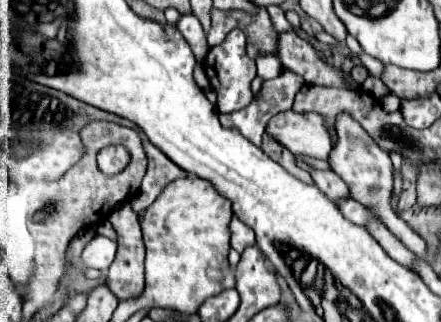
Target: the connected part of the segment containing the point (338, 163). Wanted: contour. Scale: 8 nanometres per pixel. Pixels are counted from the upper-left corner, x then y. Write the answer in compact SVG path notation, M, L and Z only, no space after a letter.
M341 112L337 116L335 130L337 130L337 144L331 151L328 162L335 174L341 176L343 182L349 186L349 196L361 202L363 206L373 206L379 212L379 216L383 216L391 232L395 232L395 236L399 236L399 240L403 240L403 244L407 244L407 248L411 248L419 258L423 258L425 242L401 218L397 218L395 210L389 204L393 188L393 166L389 154L365 132L365 128L349 112Z

